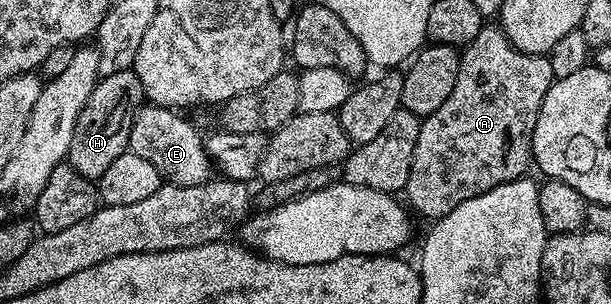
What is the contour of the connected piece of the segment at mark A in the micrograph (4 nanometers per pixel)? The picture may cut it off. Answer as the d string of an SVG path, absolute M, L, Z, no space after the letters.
M484 24L483 30L468 45L462 46L457 83L449 99L445 99L437 111L422 118L417 147L413 147L413 163L409 167L406 204L416 214L419 212L423 217L438 219L449 215L449 211L465 203L465 199L473 199L485 191L493 191L493 187L501 187L501 183L509 183L524 176L528 172L527 168L533 165L531 140L537 127L537 115L554 80L556 78L550 56L522 53L498 24Z

